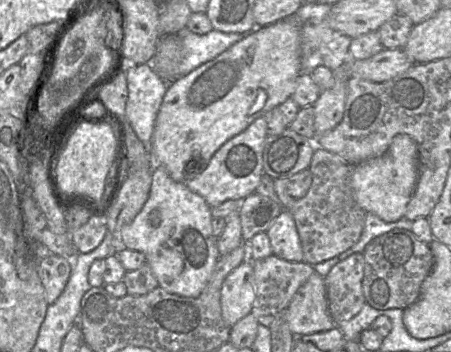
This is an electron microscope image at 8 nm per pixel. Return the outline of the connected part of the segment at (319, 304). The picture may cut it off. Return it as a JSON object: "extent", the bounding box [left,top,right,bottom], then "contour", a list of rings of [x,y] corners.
{"extent":[286,271,336,336],"contour":[[[313,271],[286,308],[286,319],[294,336],[324,332],[336,326],[328,310],[323,276]]]}

